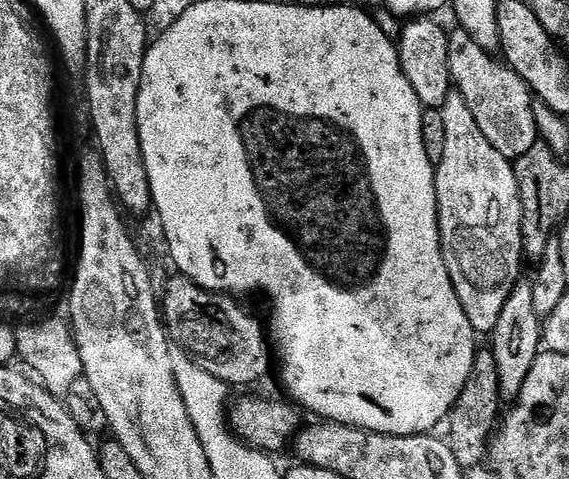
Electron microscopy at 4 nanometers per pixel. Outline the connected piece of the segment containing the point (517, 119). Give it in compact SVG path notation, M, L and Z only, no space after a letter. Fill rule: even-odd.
M471 46L453 50L449 54L450 74L455 81L459 94L472 108L474 118L487 140L495 145L500 154L514 161L517 157L528 154L540 139L538 123L532 107L532 93L526 82L510 67L500 70L490 62L482 63L479 52Z

